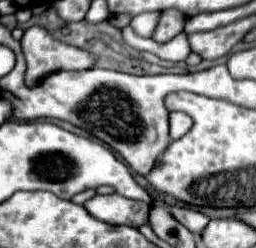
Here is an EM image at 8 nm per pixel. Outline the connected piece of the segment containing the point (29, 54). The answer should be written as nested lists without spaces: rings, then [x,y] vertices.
[[[30,27],[22,37],[22,53],[26,59],[26,87],[36,87],[40,81],[58,71],[90,69],[94,57],[88,51],[76,49],[54,39],[42,27]]]

